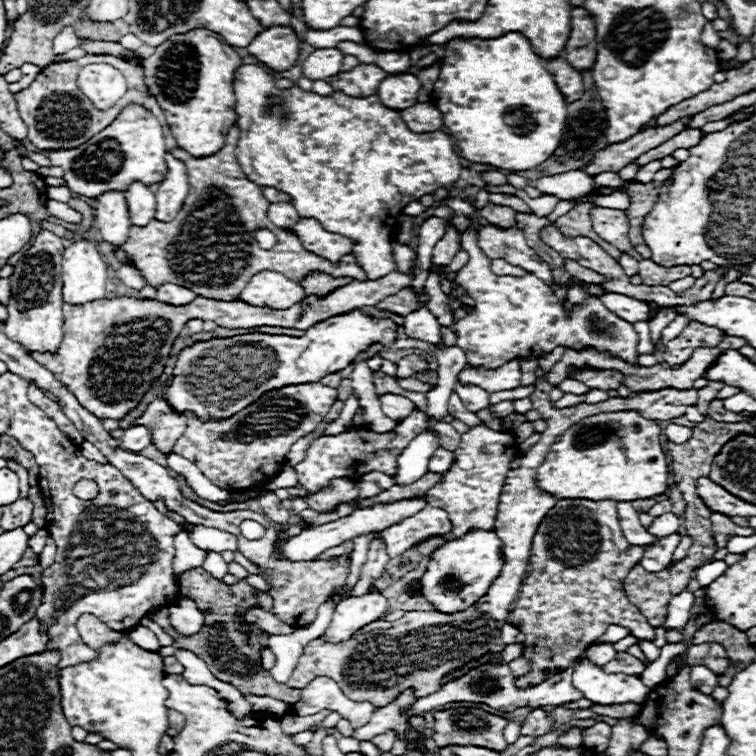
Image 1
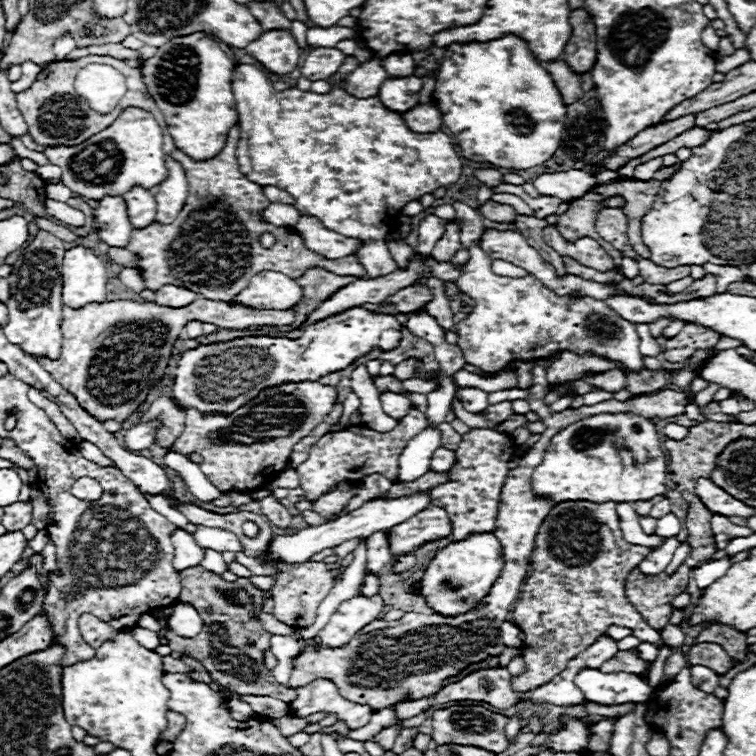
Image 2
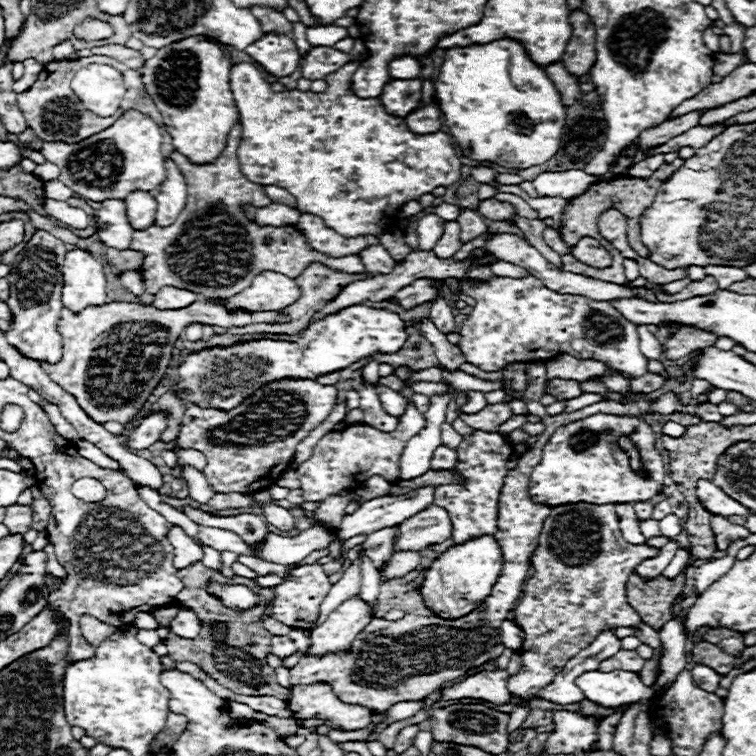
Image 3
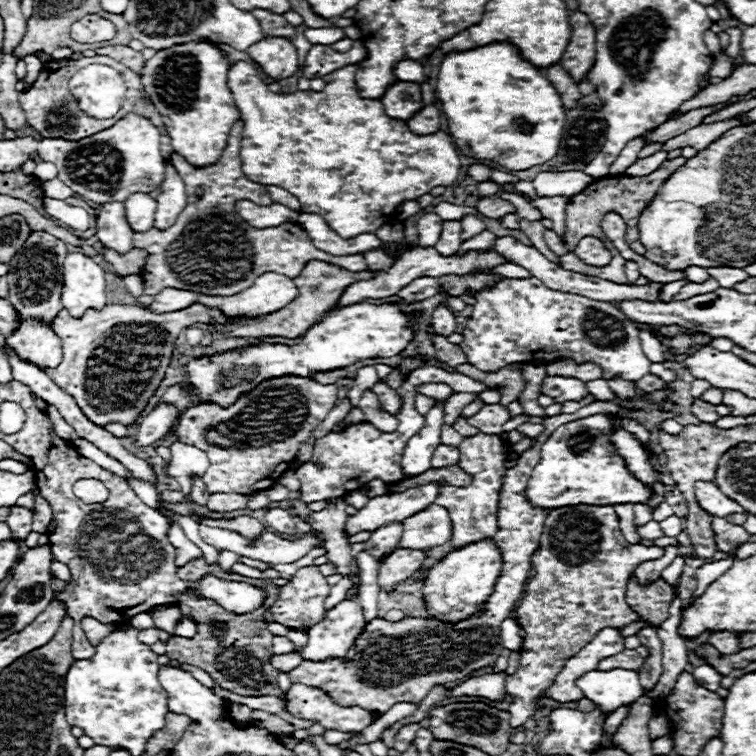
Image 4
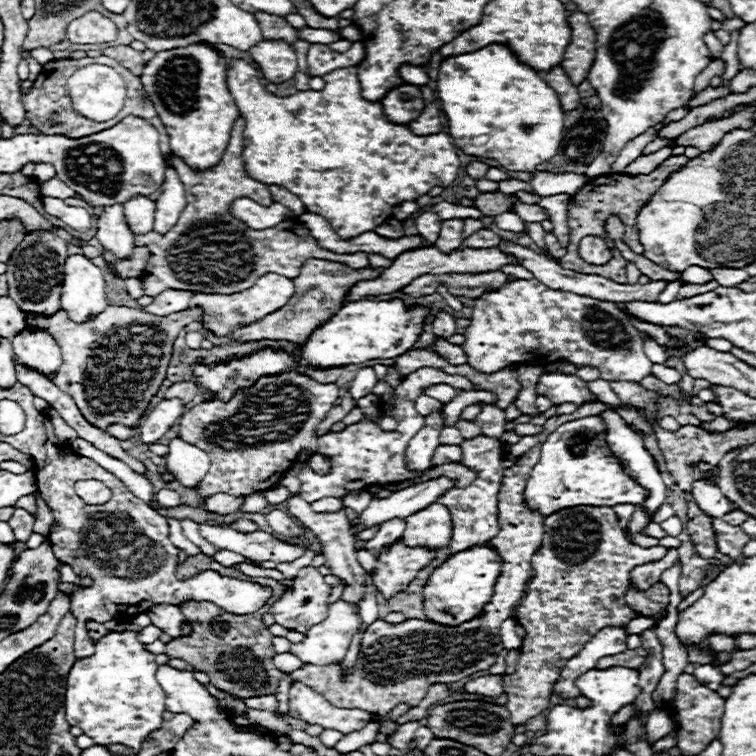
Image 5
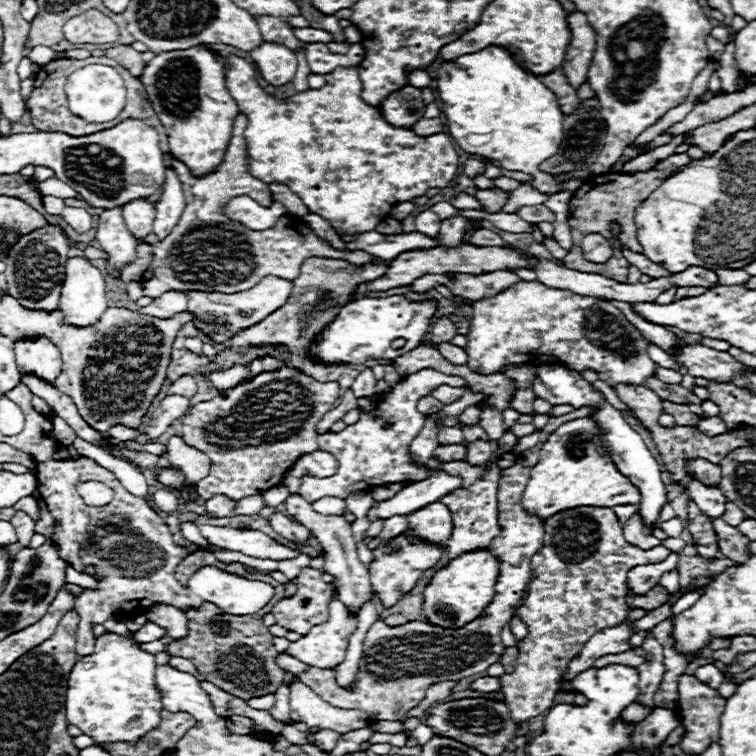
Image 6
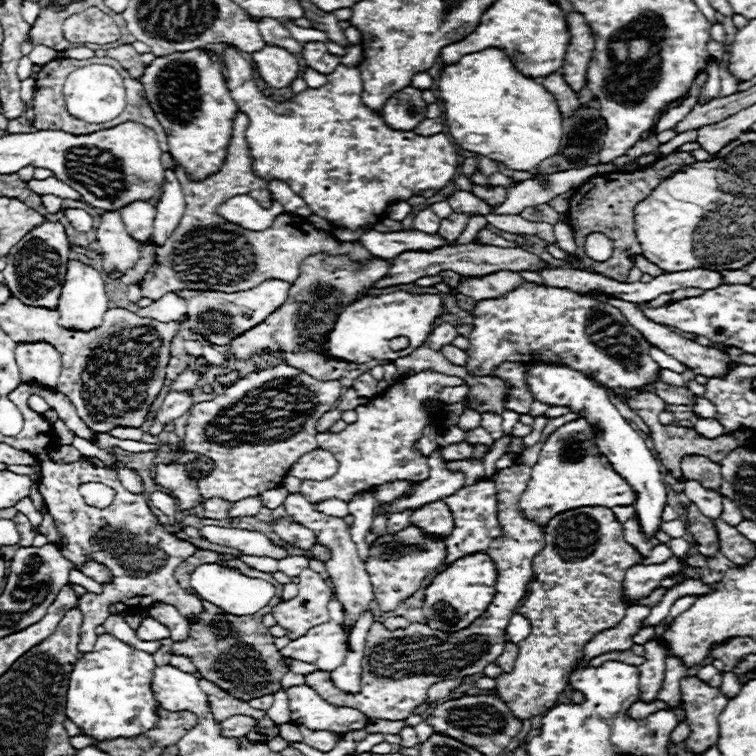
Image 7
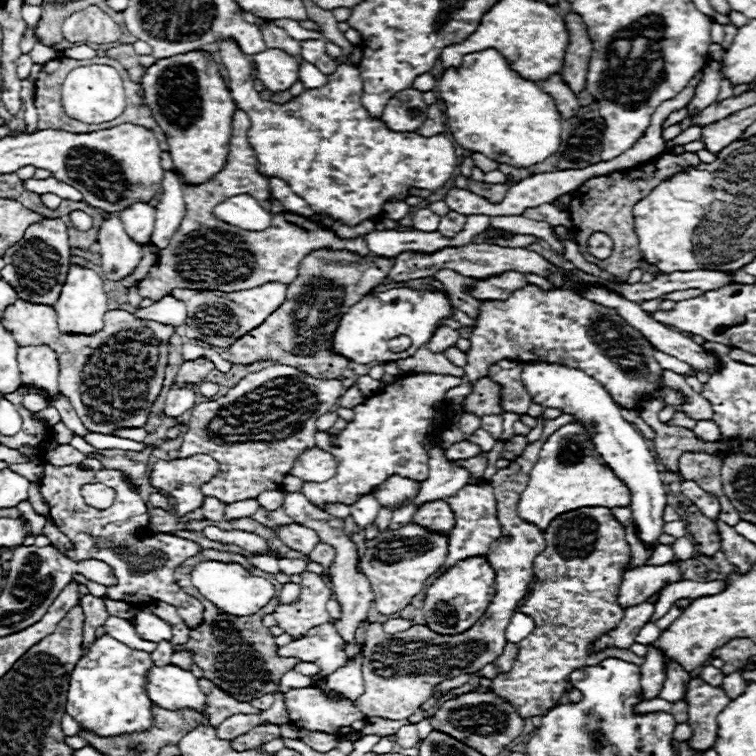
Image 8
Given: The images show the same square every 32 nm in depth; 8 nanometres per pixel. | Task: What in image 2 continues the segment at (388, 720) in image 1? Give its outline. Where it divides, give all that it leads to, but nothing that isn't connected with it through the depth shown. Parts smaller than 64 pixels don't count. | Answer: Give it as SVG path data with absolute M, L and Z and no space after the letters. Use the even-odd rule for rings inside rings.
M392 706L382 710L382 712L374 712L374 716L370 718L370 724L366 724L366 728L358 728L358 730L352 730L348 732L346 736L338 734L338 732L332 732L330 736L334 740L340 740L340 738L352 738L352 740L360 740L360 742L366 742L366 740L372 740L382 728L388 728L392 724L396 724L398 720L394 720L394 710Z

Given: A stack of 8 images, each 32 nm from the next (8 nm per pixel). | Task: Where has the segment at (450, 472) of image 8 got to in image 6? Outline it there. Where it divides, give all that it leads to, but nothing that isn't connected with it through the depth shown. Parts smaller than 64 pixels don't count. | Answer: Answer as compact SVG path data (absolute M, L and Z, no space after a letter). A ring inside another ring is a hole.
M430 458L428 466L430 466L430 478L412 484L410 488L402 490L392 500L376 502L368 514L370 522L374 522L378 518L390 518L394 514L412 514L418 508L424 508L426 504L432 504L432 502L440 500L442 496L450 494L452 490L460 488L462 478L450 476L444 470L440 470L442 462L438 462L436 458Z

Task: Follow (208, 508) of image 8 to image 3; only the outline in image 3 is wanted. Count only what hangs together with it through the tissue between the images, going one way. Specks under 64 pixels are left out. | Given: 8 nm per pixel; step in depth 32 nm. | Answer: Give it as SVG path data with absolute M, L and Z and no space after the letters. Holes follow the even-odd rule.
M217 493L210 499L208 505L223 510L229 508L244 508L252 503L252 498L247 494L240 493Z

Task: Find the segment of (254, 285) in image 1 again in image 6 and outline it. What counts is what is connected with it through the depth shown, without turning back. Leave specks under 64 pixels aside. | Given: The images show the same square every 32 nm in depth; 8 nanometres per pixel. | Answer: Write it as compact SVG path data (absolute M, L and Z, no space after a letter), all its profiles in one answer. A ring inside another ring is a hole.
M268 276L260 284L256 284L254 288L244 290L244 292L236 292L236 294L190 290L190 292L186 292L186 296L188 296L188 312L194 314L192 324L202 334L206 334L208 338L212 338L218 344L224 344L226 340L236 336L236 332L262 322L270 312L274 312L282 304L286 304L286 300L290 296L290 288L292 288L292 282L276 278L276 276Z

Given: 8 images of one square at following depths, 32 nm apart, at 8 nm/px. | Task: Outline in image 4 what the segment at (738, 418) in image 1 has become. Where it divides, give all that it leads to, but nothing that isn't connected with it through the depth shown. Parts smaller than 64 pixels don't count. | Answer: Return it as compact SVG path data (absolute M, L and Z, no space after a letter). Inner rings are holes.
M700 398L694 399L693 403L690 408L690 412L694 414L701 422L705 423L714 423L720 416L717 414L714 405L701 402Z

